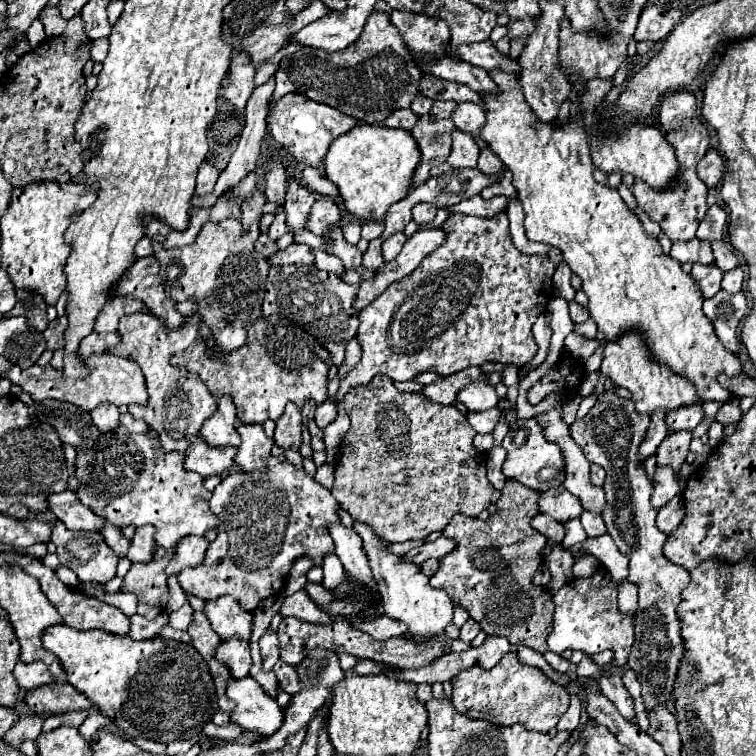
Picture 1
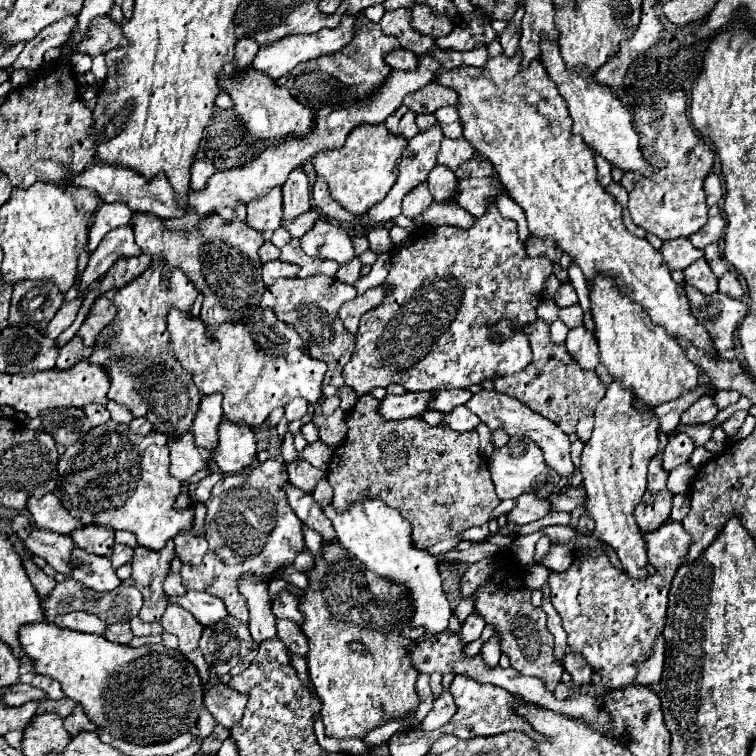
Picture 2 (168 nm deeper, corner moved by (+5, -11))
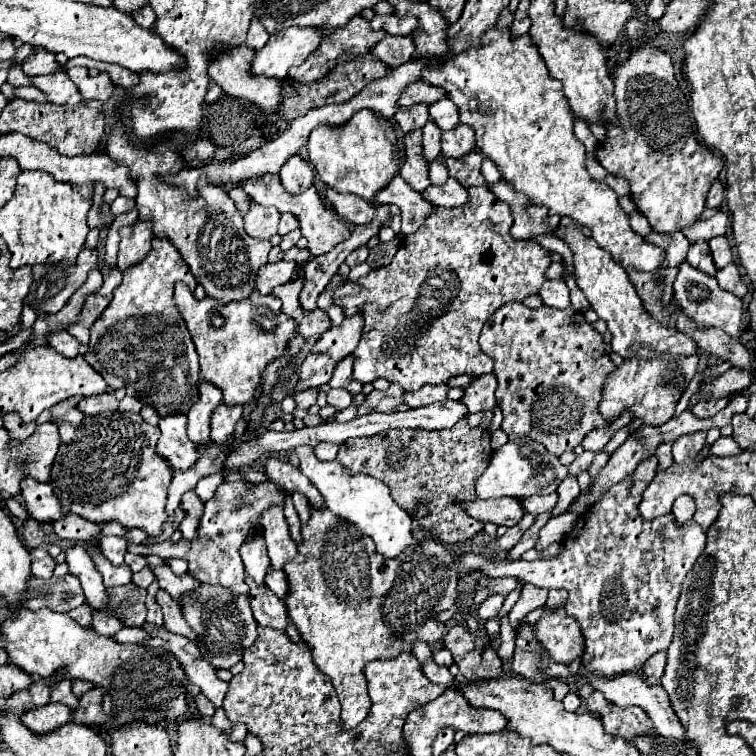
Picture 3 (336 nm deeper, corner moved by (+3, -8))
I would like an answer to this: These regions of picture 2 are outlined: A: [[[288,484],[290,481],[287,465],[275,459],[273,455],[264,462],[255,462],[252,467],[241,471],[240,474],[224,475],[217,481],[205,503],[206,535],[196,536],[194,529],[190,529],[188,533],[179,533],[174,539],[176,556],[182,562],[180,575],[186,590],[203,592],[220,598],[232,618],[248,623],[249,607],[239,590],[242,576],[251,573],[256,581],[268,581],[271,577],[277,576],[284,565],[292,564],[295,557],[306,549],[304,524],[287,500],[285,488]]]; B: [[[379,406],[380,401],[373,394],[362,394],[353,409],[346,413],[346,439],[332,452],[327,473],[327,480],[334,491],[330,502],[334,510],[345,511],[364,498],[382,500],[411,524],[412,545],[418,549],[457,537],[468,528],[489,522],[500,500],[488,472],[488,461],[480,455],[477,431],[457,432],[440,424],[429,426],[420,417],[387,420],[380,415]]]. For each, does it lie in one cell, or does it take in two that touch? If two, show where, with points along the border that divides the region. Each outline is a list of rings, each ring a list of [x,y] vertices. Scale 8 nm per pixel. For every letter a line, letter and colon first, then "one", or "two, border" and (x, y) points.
A: two, border (205, 536), (207, 548), (202, 560), (197, 565), (182, 564)
B: one

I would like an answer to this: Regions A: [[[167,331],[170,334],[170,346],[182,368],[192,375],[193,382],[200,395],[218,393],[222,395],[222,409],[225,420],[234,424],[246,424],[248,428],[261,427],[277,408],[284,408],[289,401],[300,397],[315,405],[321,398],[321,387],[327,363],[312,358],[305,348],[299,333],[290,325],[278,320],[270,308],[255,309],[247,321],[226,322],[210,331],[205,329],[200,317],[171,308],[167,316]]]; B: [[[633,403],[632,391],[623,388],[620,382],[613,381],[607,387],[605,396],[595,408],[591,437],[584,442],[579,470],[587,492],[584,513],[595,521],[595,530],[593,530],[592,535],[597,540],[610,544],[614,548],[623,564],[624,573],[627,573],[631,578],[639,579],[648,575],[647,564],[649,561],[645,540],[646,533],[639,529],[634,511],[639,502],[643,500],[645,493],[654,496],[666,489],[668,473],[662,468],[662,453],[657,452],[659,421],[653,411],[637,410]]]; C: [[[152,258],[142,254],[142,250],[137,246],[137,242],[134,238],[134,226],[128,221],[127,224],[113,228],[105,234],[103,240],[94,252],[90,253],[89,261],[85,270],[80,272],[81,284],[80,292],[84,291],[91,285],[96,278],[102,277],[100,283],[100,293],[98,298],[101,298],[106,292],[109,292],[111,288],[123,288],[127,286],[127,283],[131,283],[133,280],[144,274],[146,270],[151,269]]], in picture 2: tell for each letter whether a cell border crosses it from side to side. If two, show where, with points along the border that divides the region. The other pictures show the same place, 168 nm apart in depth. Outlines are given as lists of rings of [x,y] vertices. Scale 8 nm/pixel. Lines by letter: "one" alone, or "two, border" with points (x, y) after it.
A: one
B: two, border (657, 452), (647, 465), (646, 492)
C: two, border (141, 254), (129, 257), (120, 256), (103, 277)

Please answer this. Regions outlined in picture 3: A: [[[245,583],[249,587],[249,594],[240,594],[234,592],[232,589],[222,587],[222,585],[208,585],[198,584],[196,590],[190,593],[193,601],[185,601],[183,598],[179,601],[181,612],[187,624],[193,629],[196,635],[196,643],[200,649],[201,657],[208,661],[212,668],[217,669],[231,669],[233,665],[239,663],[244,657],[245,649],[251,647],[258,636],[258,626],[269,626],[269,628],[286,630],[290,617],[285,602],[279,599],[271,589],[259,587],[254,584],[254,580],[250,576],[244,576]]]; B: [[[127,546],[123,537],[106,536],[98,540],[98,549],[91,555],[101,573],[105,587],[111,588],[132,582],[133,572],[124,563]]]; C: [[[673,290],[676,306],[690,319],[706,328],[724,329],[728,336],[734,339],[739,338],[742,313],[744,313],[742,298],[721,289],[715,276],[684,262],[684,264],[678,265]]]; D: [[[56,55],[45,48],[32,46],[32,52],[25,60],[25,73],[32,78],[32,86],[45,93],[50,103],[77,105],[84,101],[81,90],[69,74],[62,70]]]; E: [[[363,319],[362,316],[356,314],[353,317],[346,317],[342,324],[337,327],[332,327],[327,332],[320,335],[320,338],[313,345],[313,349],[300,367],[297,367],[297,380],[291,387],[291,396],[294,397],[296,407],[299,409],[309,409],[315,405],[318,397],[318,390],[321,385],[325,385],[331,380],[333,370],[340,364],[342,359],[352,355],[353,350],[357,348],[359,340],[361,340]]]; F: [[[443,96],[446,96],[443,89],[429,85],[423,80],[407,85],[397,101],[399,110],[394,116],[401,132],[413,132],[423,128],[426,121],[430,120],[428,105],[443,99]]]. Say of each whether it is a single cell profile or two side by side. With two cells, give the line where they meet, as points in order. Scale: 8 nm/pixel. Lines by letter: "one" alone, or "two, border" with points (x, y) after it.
A: two, border (249, 593), (248, 598), (252, 616), (258, 625)
B: two, border (99, 549), (114, 564), (123, 563)
C: one
D: two, border (61, 70), (46, 74), (31, 77)
E: two, border (318, 389), (314, 387), (304, 388), (291, 393)
F: two, border (427, 106), (423, 103), (417, 103), (399, 108)

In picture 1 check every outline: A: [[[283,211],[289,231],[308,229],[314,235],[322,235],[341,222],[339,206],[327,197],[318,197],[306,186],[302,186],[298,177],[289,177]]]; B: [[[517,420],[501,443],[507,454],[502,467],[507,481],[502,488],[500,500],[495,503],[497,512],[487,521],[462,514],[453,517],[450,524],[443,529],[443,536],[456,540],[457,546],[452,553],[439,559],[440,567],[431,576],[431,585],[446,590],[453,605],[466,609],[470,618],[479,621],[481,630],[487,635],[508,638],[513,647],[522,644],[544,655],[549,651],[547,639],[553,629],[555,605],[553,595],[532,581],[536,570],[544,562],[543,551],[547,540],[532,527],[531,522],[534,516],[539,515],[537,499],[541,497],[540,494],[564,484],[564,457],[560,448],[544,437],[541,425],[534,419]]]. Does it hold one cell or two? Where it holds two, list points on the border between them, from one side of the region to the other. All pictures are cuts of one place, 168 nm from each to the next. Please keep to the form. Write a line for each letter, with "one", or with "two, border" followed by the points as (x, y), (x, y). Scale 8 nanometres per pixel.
A: two, border (318, 197), (311, 205), (304, 222), (305, 226)
B: two, border (507, 480), (516, 480), (533, 488), (539, 494)

